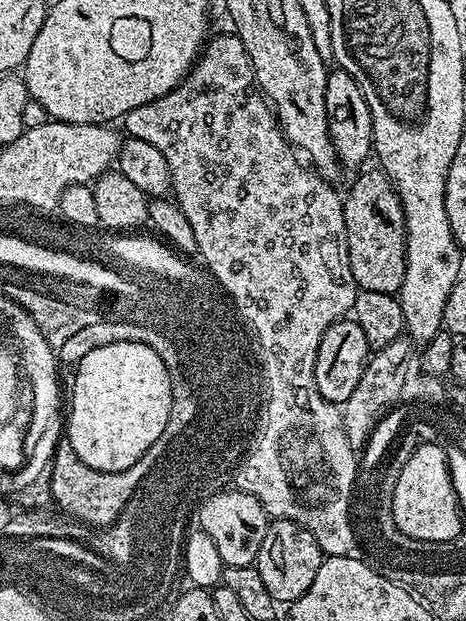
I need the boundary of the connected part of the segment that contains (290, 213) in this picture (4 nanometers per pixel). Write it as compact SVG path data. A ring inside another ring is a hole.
M228 32L221 33L218 37L210 36L206 40L200 57L193 62L188 75L174 89L167 91L167 95L151 103L143 103L143 107L135 107L130 113L126 113L123 118L123 126L125 125L126 129L124 132L130 137L138 137L151 143L163 154L163 159L167 159L167 167L171 171L173 183L172 194L183 211L183 215L187 215L187 220L191 222L191 227L195 230L197 253L205 260L204 268L227 291L231 291L233 298L239 302L241 310L244 310L245 317L253 321L253 329L257 329L257 337L261 337L261 345L265 345L265 377L268 378L269 409L265 409L265 417L260 416L259 425L249 439L248 449L235 470L236 488L247 491L247 495L255 495L255 499L259 499L259 503L265 508L270 518L279 521L294 521L307 527L307 531L315 535L325 557L348 557L354 552L355 522L351 516L351 506L355 501L359 457L351 447L349 436L345 433L340 408L327 399L323 399L323 395L319 395L319 387L315 387L315 355L319 355L319 343L323 343L323 331L327 331L331 323L348 318L352 314L353 304L359 292L355 279L351 275L351 263L347 255L345 203L342 194L340 192L337 194L329 186L332 184L326 178L322 177L316 169L303 164L294 146L290 145L285 134L281 132L265 94L257 88L257 80L253 78L251 59L243 43L237 38L236 32Z

